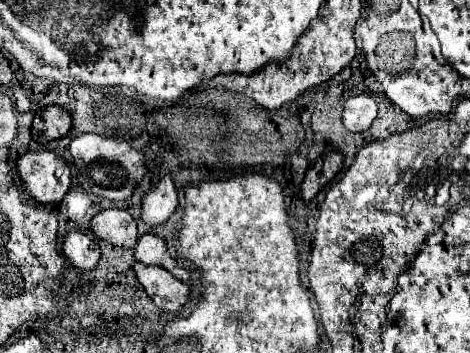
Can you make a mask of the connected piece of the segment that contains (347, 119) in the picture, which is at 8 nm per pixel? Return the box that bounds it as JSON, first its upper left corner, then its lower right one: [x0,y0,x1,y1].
[343,95,377,133]

